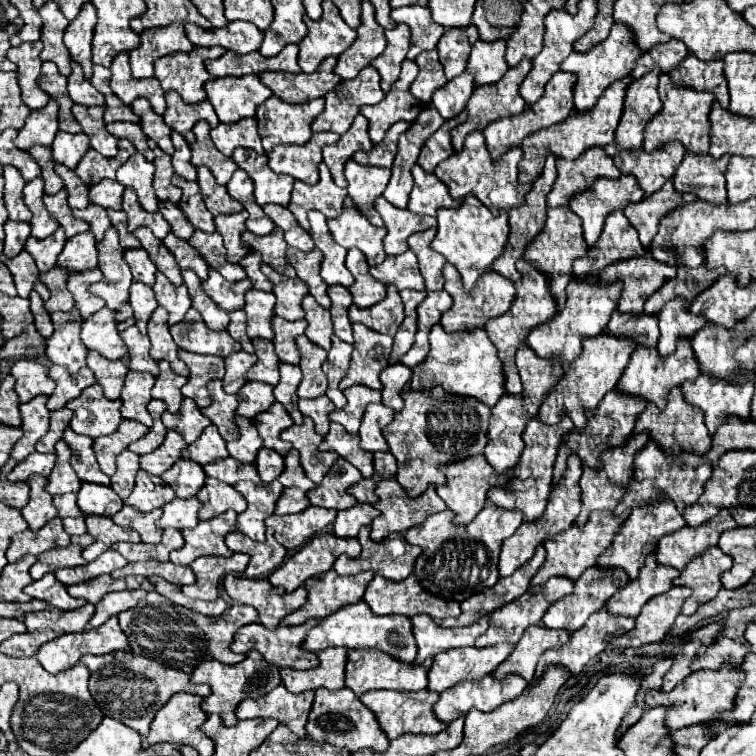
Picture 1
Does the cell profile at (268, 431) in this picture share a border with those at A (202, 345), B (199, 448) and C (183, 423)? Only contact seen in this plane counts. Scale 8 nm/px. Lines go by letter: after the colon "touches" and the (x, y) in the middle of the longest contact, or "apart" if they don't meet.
A: apart
B: apart
C: apart

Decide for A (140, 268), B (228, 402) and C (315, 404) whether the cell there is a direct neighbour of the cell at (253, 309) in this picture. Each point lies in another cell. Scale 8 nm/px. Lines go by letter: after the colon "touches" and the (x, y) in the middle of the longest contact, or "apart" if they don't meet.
A: apart
B: apart
C: apart

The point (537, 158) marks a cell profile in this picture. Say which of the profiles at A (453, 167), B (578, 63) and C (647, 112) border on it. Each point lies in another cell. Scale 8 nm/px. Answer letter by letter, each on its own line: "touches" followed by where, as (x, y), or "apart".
A: touches (518, 168)
B: touches (601, 94)
C: touches (620, 115)

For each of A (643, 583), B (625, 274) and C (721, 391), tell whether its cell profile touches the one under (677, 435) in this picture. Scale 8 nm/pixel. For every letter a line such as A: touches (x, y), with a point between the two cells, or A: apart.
A: apart
B: apart
C: touches (698, 408)

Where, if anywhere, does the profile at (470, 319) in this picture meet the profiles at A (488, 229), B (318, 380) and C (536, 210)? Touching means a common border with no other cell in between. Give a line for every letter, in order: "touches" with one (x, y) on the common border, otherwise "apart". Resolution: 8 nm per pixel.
A: touches (461, 278)
B: apart
C: touches (503, 275)

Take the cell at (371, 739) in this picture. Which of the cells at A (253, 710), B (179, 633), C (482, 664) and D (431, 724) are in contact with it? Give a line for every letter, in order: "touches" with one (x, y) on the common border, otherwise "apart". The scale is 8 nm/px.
A: touches (309, 714)
B: apart
C: apart
D: touches (376, 718)

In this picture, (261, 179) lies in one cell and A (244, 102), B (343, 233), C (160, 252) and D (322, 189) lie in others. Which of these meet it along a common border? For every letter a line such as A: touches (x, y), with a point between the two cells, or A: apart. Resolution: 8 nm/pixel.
A: apart
B: apart
C: apart
D: touches (290, 193)

